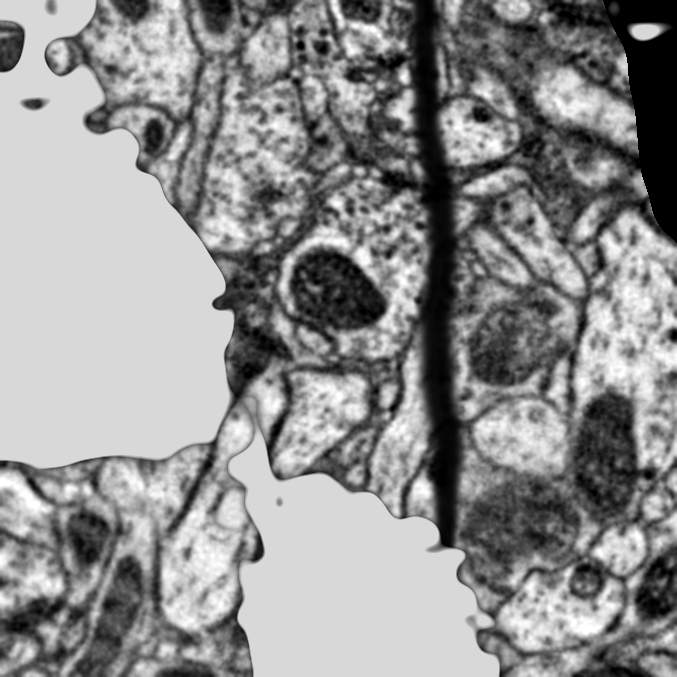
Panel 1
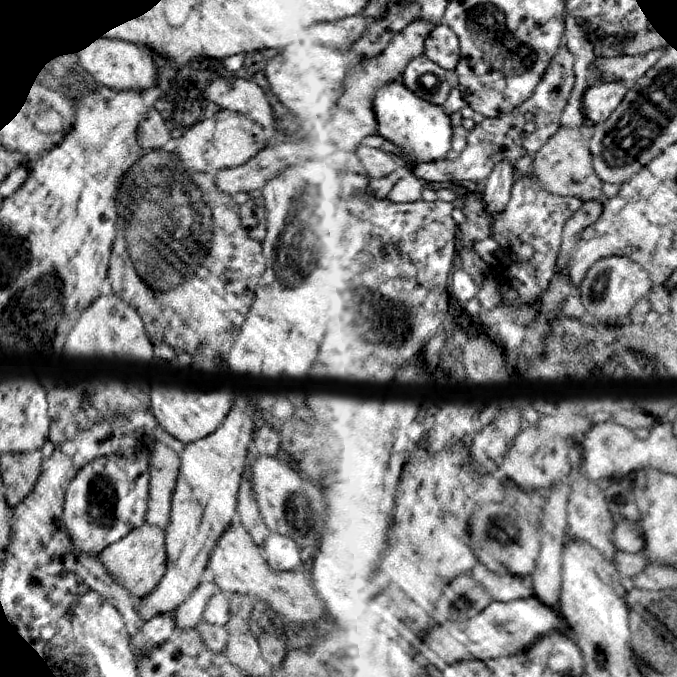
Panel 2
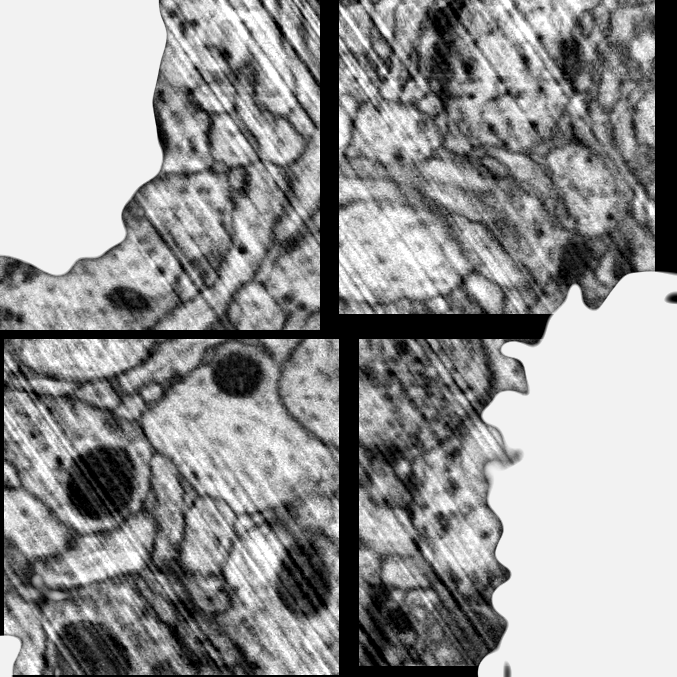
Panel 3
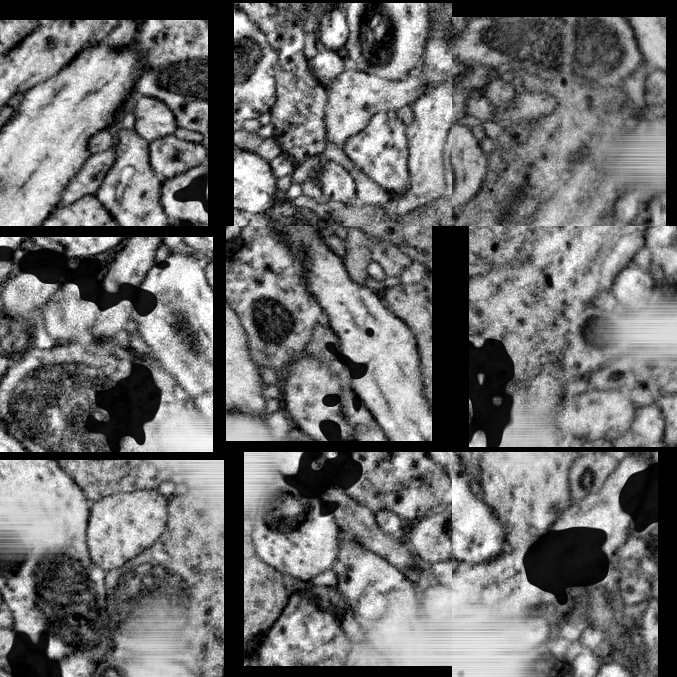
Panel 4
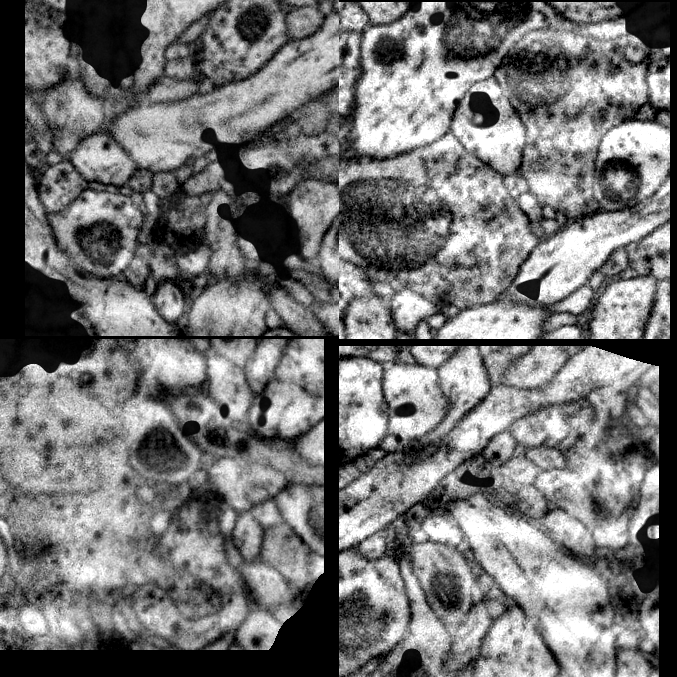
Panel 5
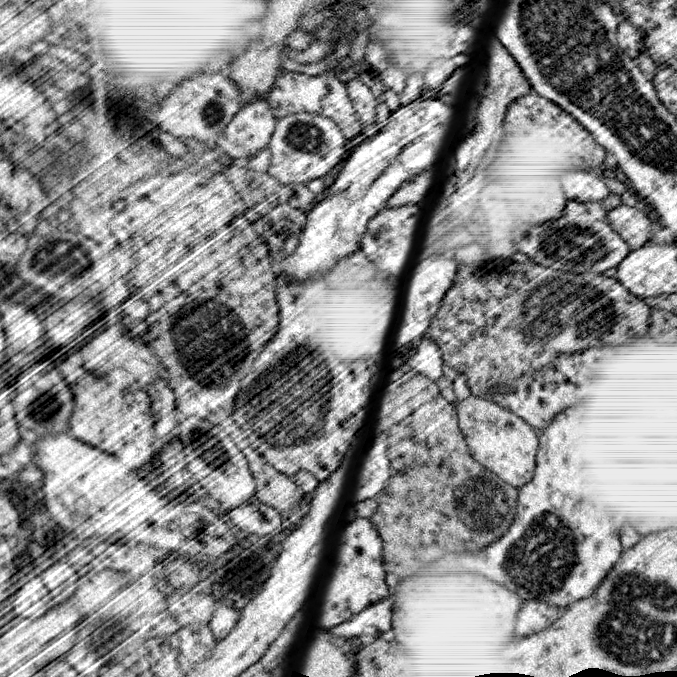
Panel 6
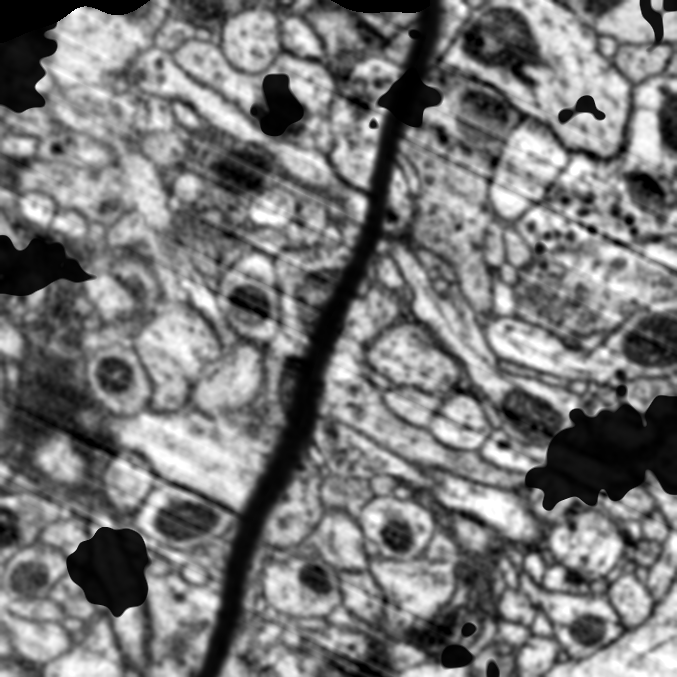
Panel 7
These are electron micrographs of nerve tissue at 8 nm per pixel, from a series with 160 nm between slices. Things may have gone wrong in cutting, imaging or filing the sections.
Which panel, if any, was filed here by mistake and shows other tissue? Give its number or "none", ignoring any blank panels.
3

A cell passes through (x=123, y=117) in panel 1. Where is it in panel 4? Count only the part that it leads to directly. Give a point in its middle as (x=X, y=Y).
(x=455, y=165)

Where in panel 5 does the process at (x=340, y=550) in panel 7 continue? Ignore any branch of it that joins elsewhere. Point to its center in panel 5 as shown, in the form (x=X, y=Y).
(x=312, y=206)

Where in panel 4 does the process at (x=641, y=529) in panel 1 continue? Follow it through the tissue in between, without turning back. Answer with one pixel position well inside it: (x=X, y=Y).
(x=71, y=676)

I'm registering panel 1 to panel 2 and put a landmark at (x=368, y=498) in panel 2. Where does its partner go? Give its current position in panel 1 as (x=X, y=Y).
(x=218, y=489)

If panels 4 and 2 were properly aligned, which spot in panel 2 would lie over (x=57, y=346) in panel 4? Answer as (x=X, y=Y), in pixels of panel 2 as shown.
(x=203, y=152)

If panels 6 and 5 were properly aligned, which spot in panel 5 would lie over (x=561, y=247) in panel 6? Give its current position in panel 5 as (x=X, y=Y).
(x=365, y=288)

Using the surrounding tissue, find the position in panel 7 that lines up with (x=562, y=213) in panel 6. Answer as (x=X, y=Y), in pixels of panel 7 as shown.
(x=674, y=369)

